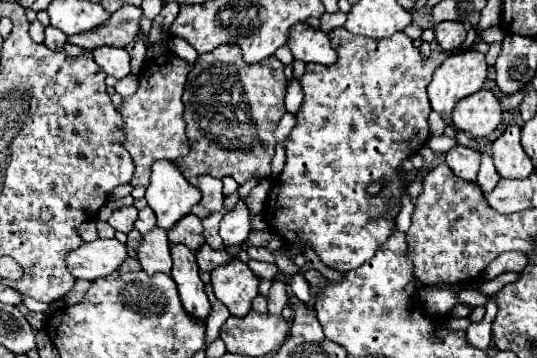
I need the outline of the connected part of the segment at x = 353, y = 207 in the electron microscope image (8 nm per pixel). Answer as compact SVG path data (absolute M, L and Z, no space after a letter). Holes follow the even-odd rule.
M335 28L329 38L339 60L331 66L305 66L305 74L299 80L305 98L295 114L297 124L283 144L287 154L285 168L279 174L279 180L271 186L263 216L269 230L279 234L285 244L309 244L327 266L335 270L353 270L375 256L377 248L391 236L393 224L389 220L369 222L369 218L383 212L391 198L401 200L401 192L407 188L407 178L397 174L397 168L429 138L427 116L431 112L431 104L427 98L427 86L433 70L449 54L433 52L431 58L423 62L419 50L403 32L397 32L387 40L367 40L365 36L355 36L345 28ZM375 180L387 180L381 190L381 200L373 200L373 196L367 194L367 186Z

